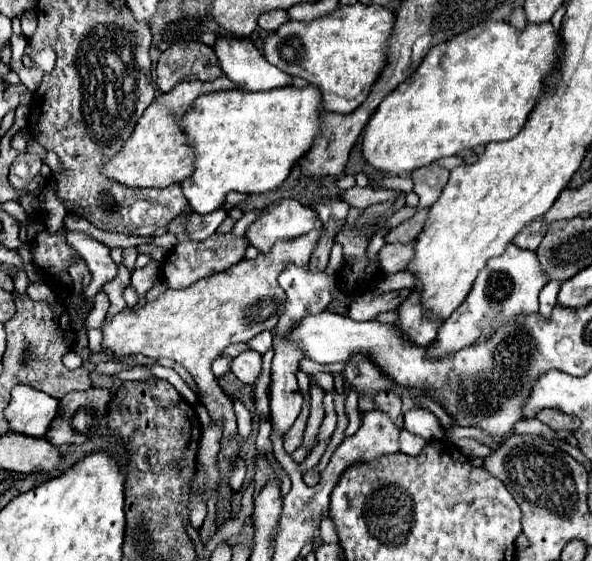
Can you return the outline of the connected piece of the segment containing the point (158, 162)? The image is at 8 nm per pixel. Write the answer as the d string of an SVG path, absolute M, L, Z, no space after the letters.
M227 77L215 81L181 81L169 93L161 93L141 115L135 131L125 141L123 149L115 153L107 163L101 165L101 175L113 179L127 187L155 187L163 189L173 183L181 183L193 173L193 149L187 145L181 127L171 119L171 115L183 115L193 101L203 93L213 93L221 89L235 89Z

